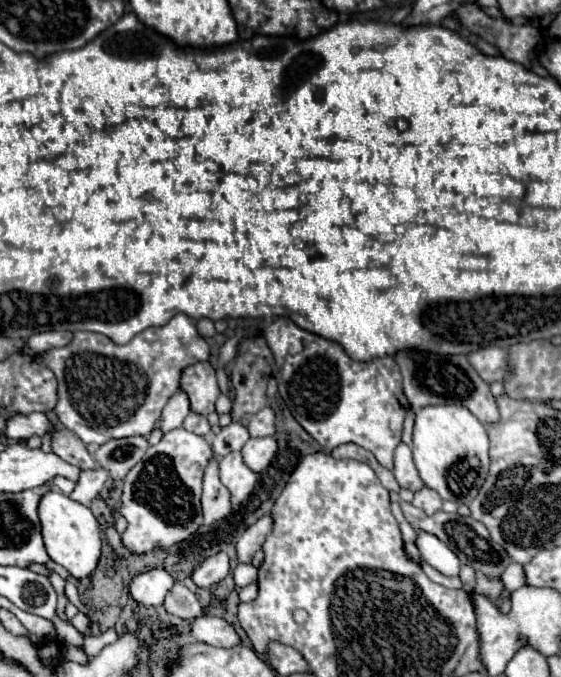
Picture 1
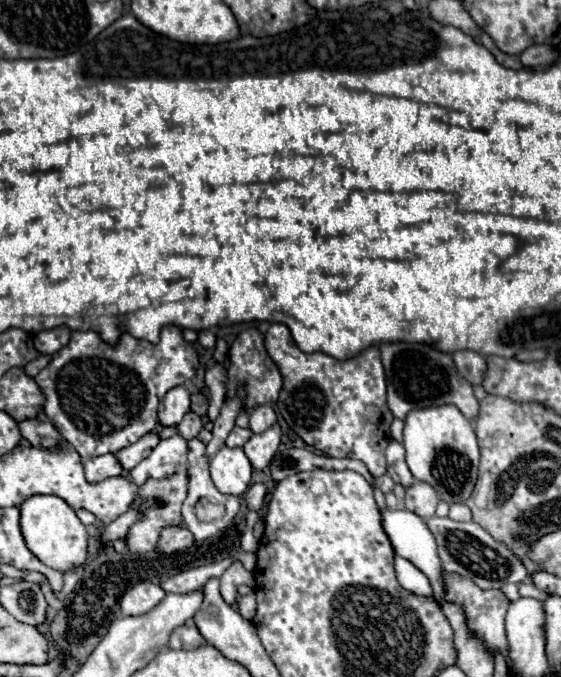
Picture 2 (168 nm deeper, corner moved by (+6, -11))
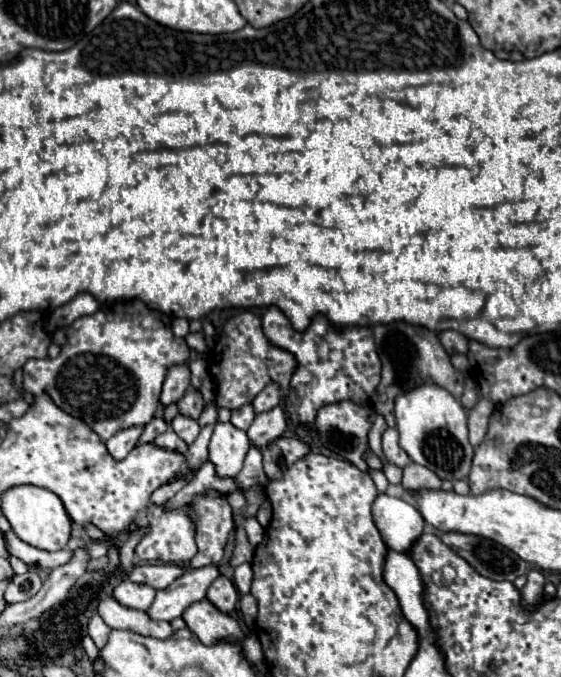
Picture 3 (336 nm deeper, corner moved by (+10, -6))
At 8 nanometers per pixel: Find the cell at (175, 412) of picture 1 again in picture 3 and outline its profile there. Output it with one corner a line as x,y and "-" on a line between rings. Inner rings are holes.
186,363
182,365
172,365
168,369
168,375
164,379
164,387
162,387
162,397
160,401
164,405
170,405
170,403
176,403
184,393
186,389
190,387
190,369

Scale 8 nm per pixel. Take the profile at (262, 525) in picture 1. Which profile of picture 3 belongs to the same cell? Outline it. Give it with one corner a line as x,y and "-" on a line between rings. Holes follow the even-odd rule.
220,575
208,589
206,599
216,605
222,613
234,613
236,609
236,601
238,601
238,591
232,585
230,579
226,579
224,575

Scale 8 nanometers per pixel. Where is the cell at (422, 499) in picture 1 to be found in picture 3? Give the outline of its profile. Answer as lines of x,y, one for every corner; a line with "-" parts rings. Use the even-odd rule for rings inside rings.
410,463
404,467
402,487
406,491
420,491
420,489
440,489
442,481
434,471
428,471
428,467
420,467
418,463

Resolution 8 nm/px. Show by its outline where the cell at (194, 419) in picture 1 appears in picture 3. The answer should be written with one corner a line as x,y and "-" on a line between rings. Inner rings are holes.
190,387
190,389
184,393
184,397
178,401
178,411
180,411
182,415
192,417
192,419
198,419
200,413
202,413
202,409
204,409
202,393
200,393
198,389
194,389
194,387

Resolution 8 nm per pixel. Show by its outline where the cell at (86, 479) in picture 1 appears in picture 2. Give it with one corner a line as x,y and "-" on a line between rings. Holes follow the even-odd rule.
104,454
104,456
96,456
96,458
88,458
84,462
84,476
90,484
98,484
100,480
112,478
112,476
120,476
122,474
122,466
118,464
114,454

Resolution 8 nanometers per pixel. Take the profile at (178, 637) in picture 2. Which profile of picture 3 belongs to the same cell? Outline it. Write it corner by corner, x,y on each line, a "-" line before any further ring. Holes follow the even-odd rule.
114,597
102,599
98,603
98,615
112,629
130,629
134,633
150,635
156,639
166,639
174,633
168,621
154,621
148,617
146,611
124,607

